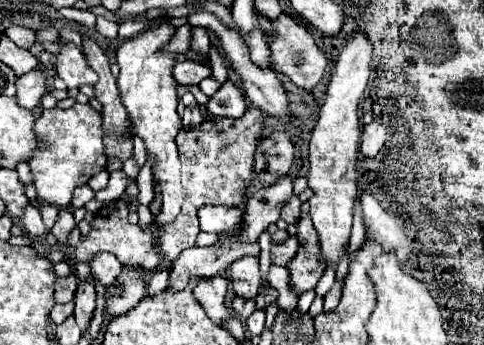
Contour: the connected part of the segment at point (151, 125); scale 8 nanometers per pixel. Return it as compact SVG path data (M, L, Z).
M164 17L160 19L158 25L124 41L116 51L116 63L120 67L120 75L118 75L120 97L134 125L134 133L142 137L146 143L146 151L152 157L152 173L160 181L160 189L162 189L162 211L156 219L158 225L170 223L180 213L182 207L180 159L174 141L178 131L182 129L182 121L176 113L176 105L178 105L176 79L172 75L172 69L176 65L176 53L164 51L174 31L176 27L168 23L168 17Z

